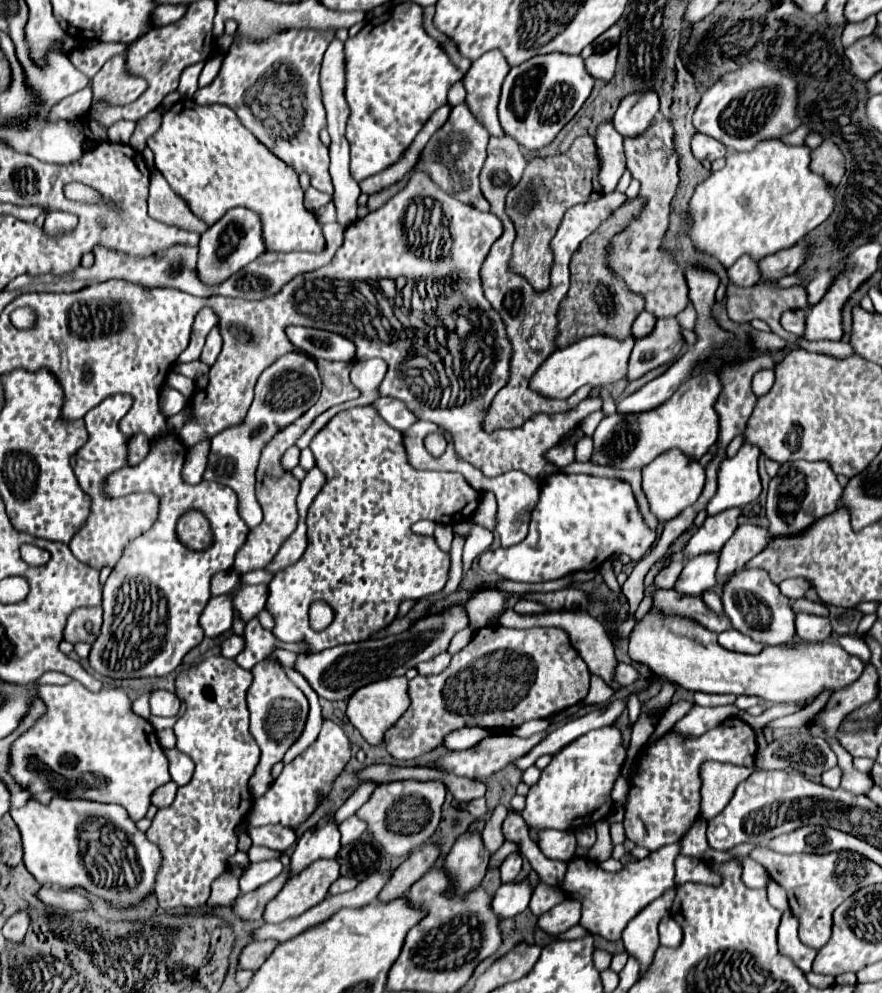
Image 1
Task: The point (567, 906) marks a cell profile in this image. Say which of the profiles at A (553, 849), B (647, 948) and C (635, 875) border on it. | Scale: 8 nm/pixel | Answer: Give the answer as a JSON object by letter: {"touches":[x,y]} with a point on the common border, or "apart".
{"A":"apart","B":"apart","C":{"touches":[578,903]}}

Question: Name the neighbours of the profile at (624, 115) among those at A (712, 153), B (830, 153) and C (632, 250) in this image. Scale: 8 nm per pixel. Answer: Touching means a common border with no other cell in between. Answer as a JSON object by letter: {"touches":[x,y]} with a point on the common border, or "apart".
{"A":"apart","B":"apart","C":{"touches":[643,131]}}

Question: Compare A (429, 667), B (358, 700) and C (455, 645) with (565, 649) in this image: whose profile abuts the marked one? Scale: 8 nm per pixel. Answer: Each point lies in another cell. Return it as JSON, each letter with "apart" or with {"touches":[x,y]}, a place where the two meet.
{"A":{"touches":[438,672]},"B":{"touches":[403,713]},"C":{"touches":[465,645]}}

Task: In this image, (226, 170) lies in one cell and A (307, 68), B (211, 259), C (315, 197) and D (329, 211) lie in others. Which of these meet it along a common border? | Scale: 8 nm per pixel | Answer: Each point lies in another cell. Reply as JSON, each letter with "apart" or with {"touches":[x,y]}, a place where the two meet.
{"A":{"touches":[250,131]},"B":{"touches":[251,210]},"C":{"touches":[305,205]},"D":{"touches":[316,218]}}

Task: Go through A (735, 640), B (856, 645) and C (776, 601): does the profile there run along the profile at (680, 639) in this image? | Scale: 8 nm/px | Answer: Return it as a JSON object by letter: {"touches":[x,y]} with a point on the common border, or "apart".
{"A":{"touches":[736,650]},"B":{"touches":[851,653]},"C":{"touches":[777,644]}}

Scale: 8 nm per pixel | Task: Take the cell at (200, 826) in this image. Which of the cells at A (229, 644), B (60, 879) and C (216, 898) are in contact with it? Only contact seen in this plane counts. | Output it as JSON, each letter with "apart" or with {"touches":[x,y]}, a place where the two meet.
{"A":{"touches":[227,657]},"B":{"touches":[160,858]},"C":{"touches":[210,886]}}

